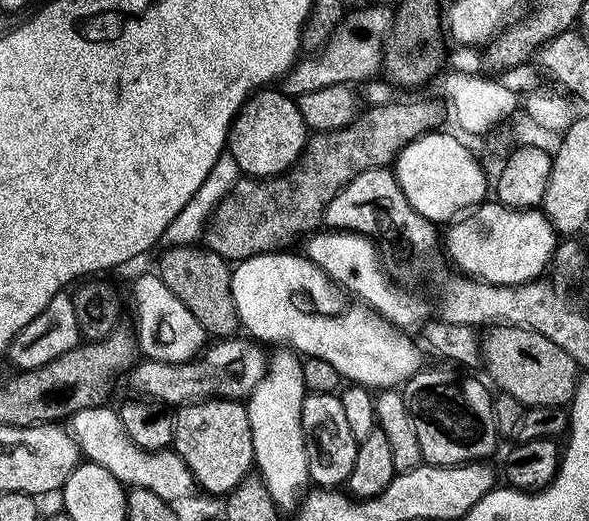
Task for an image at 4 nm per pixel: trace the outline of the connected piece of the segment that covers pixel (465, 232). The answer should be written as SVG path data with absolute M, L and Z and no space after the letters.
M484 201L470 213L454 220L445 231L445 251L451 254L464 276L516 287L540 278L555 258L557 232L539 209L507 207L498 201Z

